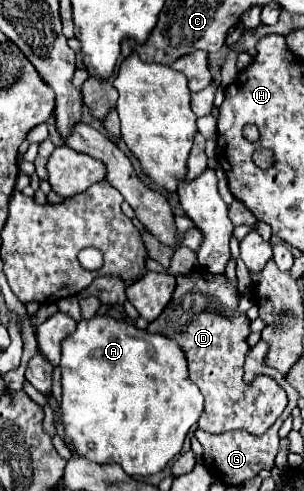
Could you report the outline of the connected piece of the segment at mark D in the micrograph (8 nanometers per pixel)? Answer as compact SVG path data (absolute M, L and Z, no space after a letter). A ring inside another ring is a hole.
M193 269L187 275L177 275L177 289L165 311L149 323L147 331L161 333L177 341L189 361L191 379L205 397L205 409L199 417L199 429L207 433L225 433L245 429L253 435L265 433L287 407L285 391L269 377L263 377L263 391L249 391L243 383L243 361L249 351L247 335L249 319L237 311L237 289L229 287L223 275L209 275L205 269ZM191 299L207 299L217 309L203 309L195 313Z

